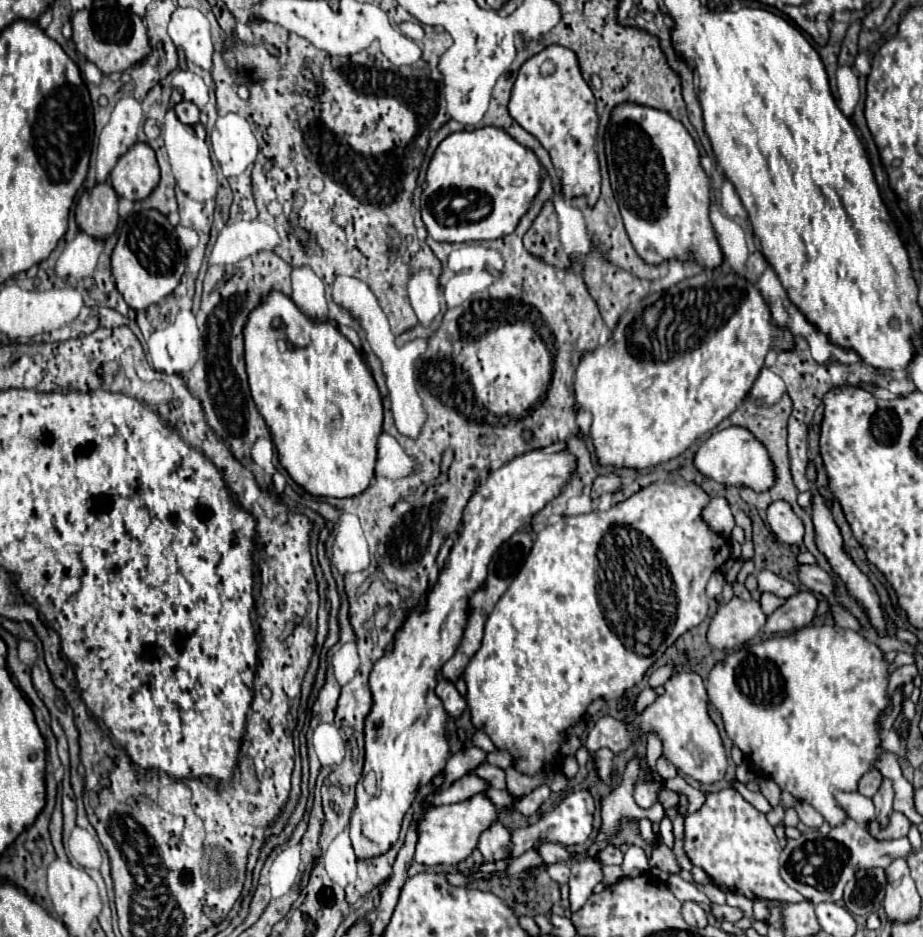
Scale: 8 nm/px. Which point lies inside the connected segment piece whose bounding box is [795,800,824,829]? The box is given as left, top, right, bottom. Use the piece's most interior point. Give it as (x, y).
(807, 814)

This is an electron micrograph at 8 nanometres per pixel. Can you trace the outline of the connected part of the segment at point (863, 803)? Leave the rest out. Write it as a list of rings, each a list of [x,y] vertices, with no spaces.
[[[836,791],[834,797],[836,797],[838,807],[842,807],[846,811],[846,815],[852,817],[854,821],[858,821],[860,825],[866,825],[868,821],[872,821],[876,817],[872,799],[870,797],[864,797],[858,791],[850,791],[850,793]]]

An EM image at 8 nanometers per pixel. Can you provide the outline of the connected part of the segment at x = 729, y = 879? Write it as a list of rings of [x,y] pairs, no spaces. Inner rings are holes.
[[[734,787],[710,793],[704,805],[684,819],[684,851],[692,865],[706,871],[714,885],[746,895],[750,899],[776,899],[798,903],[804,901],[798,891],[790,889],[778,871],[780,843],[766,821],[766,815],[752,807]]]

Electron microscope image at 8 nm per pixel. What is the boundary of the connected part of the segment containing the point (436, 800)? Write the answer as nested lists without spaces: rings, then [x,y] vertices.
[[[468,773],[464,777],[460,777],[458,781],[454,781],[446,791],[440,791],[436,795],[432,795],[428,799],[430,805],[448,805],[448,803],[458,803],[458,801],[466,801],[470,799],[470,795],[476,793],[484,793],[488,789],[488,783],[480,777],[476,777],[474,773]]]

